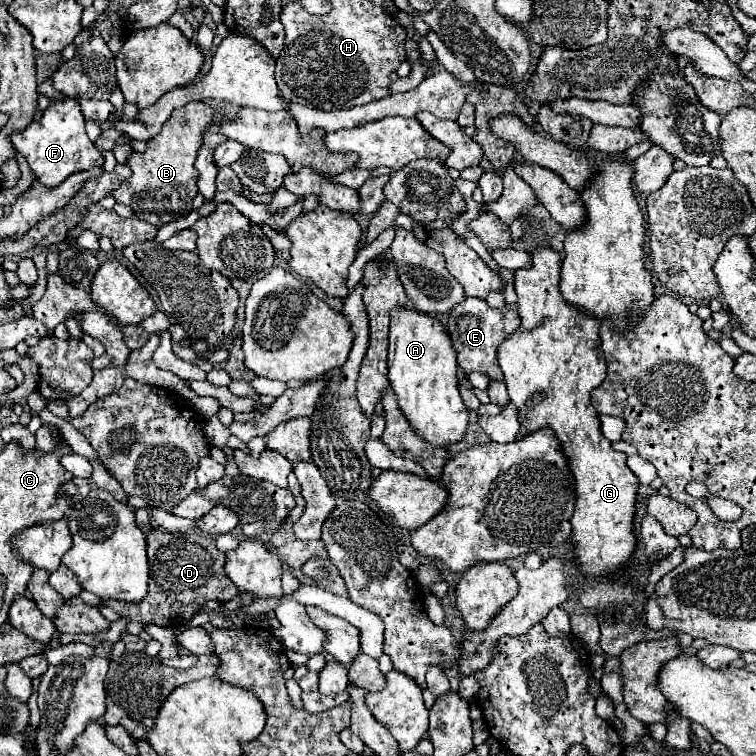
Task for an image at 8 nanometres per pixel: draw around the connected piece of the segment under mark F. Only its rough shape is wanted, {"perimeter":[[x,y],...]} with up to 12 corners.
{"perimeter":[[77,99],[13,133],[45,187],[103,165]]}

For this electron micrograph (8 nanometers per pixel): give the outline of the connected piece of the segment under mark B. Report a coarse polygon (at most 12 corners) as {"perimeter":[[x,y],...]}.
{"perimeter":[[191,101],[129,159],[113,197],[173,223],[197,195],[215,109]]}

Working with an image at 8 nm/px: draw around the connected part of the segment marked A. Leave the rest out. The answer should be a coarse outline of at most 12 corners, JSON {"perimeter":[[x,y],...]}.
{"perimeter":[[393,309],[387,377],[411,429],[459,443],[467,409],[437,317]]}

